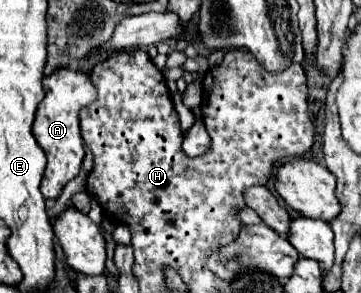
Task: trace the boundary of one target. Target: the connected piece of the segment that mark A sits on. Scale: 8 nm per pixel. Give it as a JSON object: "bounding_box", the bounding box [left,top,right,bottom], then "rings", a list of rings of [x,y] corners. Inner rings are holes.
{"bounding_box":[33,69,97,199],"rings":[[[57,69],[51,77],[43,79],[45,97],[37,107],[33,121],[33,135],[47,155],[47,169],[41,181],[41,193],[45,199],[57,199],[73,177],[77,177],[83,163],[83,137],[79,131],[79,111],[95,101],[97,91],[89,75],[69,69]]]}

